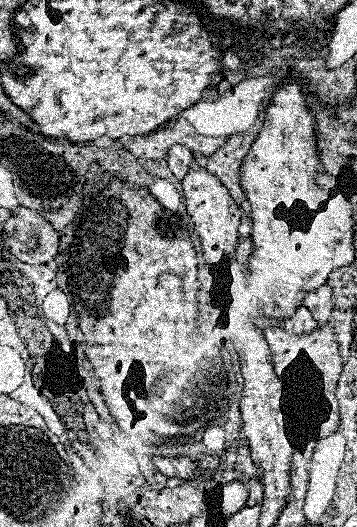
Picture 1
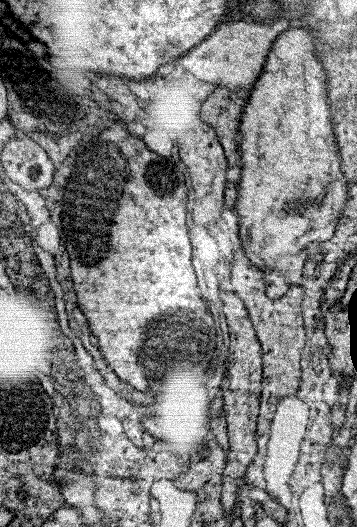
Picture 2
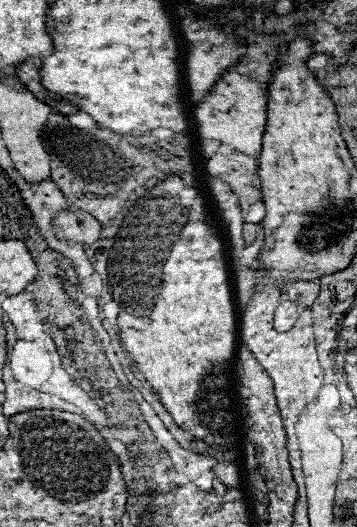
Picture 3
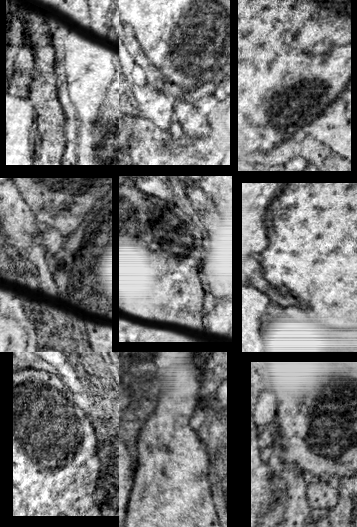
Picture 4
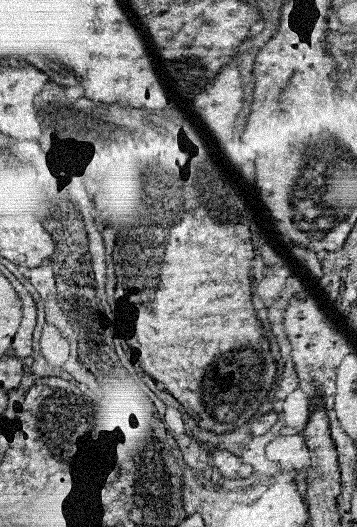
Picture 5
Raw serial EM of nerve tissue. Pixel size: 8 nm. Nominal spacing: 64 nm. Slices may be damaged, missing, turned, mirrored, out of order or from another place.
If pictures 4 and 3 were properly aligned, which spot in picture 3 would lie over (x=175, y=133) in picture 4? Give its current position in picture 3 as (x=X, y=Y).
(x=222, y=496)

